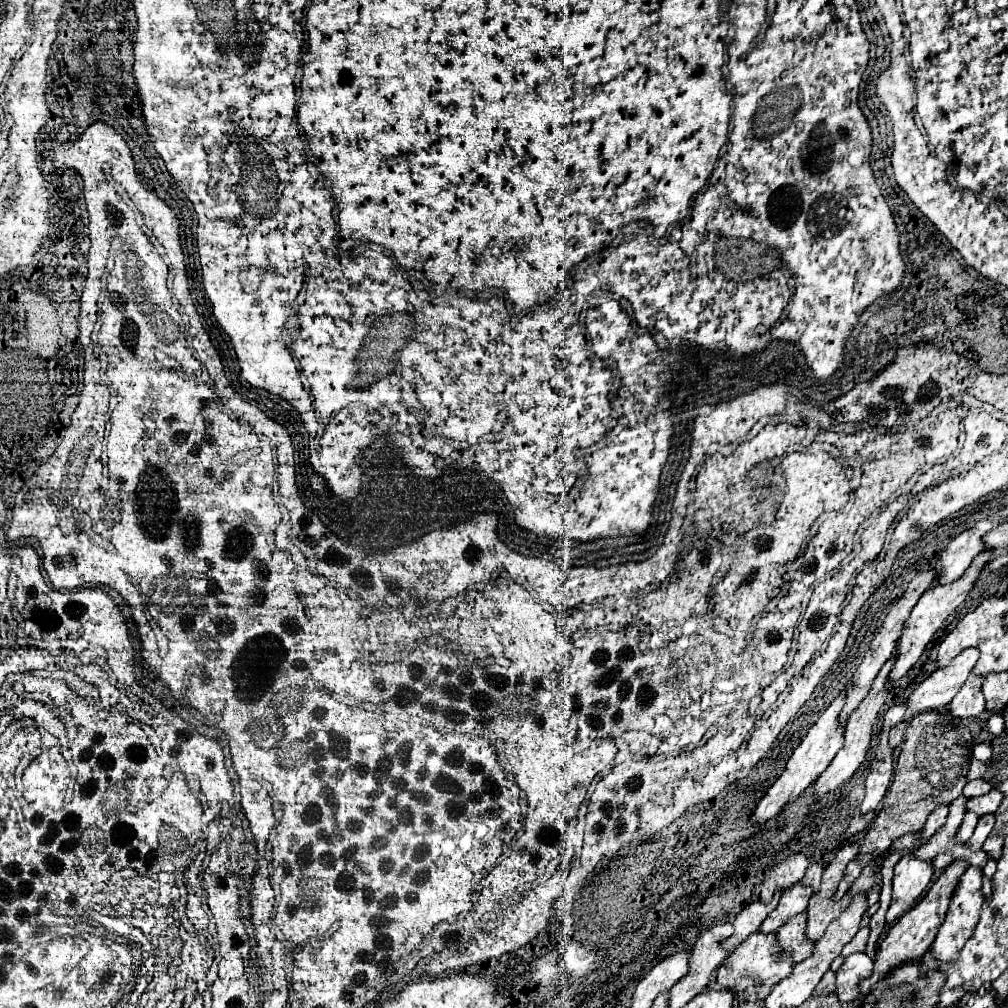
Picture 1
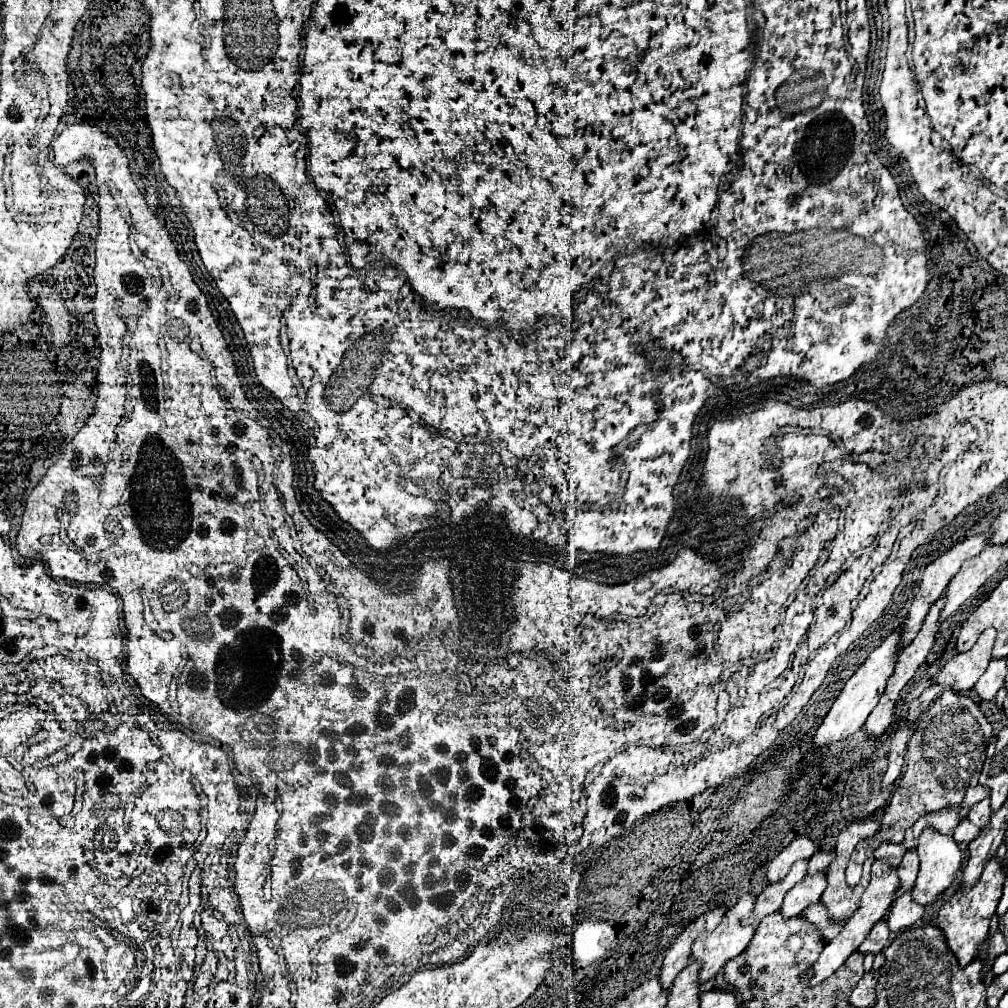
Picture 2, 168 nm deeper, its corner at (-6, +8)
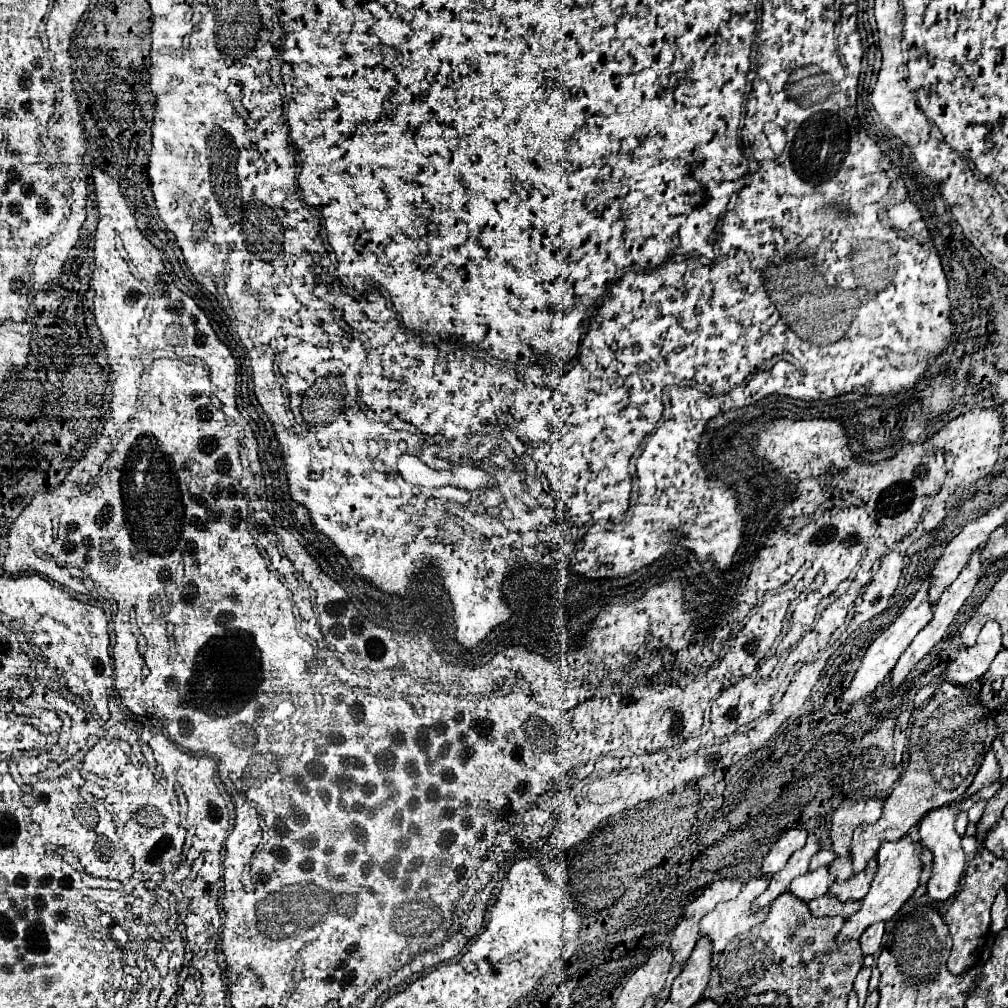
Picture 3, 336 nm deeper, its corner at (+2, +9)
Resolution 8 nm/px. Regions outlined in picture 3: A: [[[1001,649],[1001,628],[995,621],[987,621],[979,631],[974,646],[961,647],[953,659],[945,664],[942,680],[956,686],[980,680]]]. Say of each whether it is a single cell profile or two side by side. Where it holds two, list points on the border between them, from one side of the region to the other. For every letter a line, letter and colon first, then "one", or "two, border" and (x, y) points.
A: one

